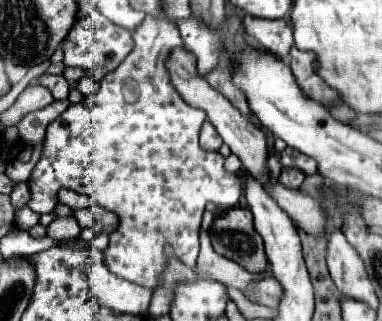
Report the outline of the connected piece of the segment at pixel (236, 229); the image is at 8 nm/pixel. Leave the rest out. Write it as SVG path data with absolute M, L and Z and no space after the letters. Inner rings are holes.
M233 207L221 211L209 231L213 249L239 263L243 269L255 275L263 275L269 269L265 245L261 235L253 227L253 215L249 209Z

